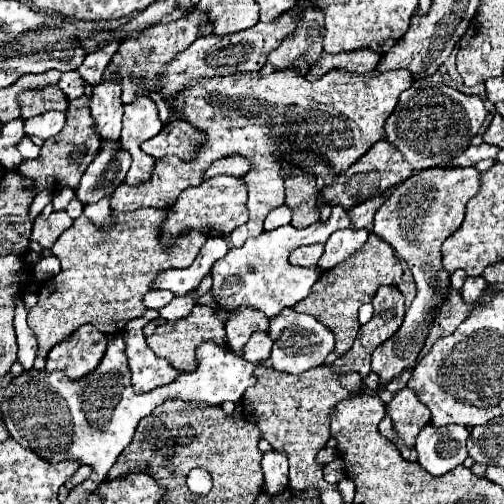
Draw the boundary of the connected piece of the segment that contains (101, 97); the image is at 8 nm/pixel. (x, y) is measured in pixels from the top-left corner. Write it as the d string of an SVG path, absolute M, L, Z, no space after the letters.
M105 79L93 87L91 95L91 117L97 123L103 141L117 141L121 133L121 85L117 79Z

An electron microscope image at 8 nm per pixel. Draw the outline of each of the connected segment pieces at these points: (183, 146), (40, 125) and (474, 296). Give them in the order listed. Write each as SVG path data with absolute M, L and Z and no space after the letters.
M183 119L169 121L159 135L153 139L147 139L141 143L141 149L147 155L153 155L153 159L161 159L167 155L177 155L185 161L189 161L195 153L197 147L205 141L205 135L201 135L199 129L189 125Z
M47 111L43 115L25 119L25 135L49 139L57 135L65 125L65 113L61 111Z
M467 277L461 295L465 303L477 303L477 299L481 299L487 291L487 283L483 277Z

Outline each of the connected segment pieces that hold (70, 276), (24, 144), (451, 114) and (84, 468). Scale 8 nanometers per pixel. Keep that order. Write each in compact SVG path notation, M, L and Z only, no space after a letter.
M139 209L131 213L113 213L113 223L109 227L97 227L85 215L75 219L75 223L57 239L53 245L53 255L59 255L61 271L53 279L41 285L39 303L29 309L29 327L35 331L39 341L39 357L47 357L47 353L63 339L67 339L81 325L95 325L105 335L117 335L125 329L125 325L141 317L147 309L143 307L143 297L149 291L151 281L165 269L187 269L195 261L199 249L205 243L205 235L201 231L185 231L177 243L163 245L161 243L161 223L169 215L169 209Z
M23 137L23 141L17 145L17 149L19 149L23 159L35 159L39 153L39 147L29 137Z
M435 85L429 89L409 87L401 93L395 111L387 119L385 133L387 141L403 153L413 169L421 171L463 153L479 133L485 115L487 111L477 95L463 95L447 85Z
M81 465L81 467L77 469L77 473L75 473L75 475L73 475L73 477L67 481L67 487L69 487L69 489L73 489L75 485L83 483L83 481L85 481L89 475L91 475L91 467L89 467L89 465Z

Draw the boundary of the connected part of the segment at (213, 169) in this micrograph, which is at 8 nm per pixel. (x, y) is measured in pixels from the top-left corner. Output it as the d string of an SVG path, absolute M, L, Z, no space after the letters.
M227 155L223 159L217 159L213 161L213 165L205 171L205 179L209 177L215 177L217 173L225 173L225 175L231 175L231 177L243 177L247 175L251 169L251 163L249 159L241 157L241 155Z

